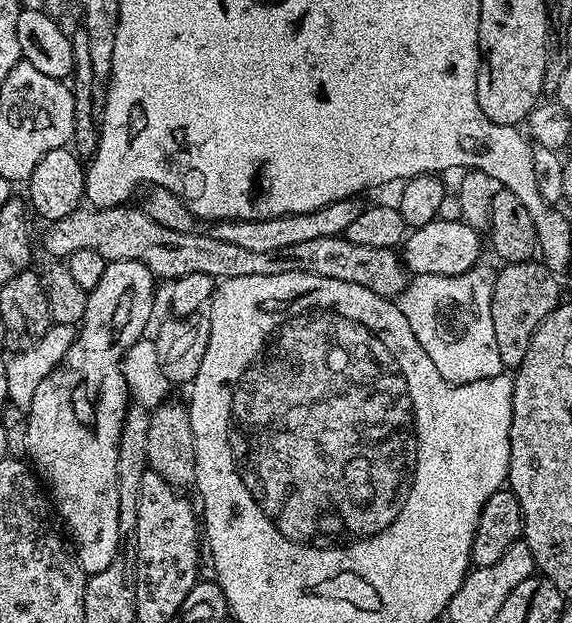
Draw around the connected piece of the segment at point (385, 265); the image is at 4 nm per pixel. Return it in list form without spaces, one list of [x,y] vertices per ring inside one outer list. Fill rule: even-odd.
[[[81,205],[74,213],[66,213],[66,217],[51,220],[44,231],[44,251],[56,261],[67,260],[70,253],[78,253],[78,249],[94,249],[109,263],[114,261],[138,261],[144,263],[152,274],[160,281],[171,281],[178,277],[186,277],[186,273],[206,273],[214,280],[230,277],[254,277],[255,275],[277,275],[278,273],[314,273],[318,277],[330,277],[334,281],[350,281],[350,285],[362,285],[362,289],[370,289],[370,293],[378,293],[383,299],[395,300],[408,284],[408,270],[404,268],[404,260],[393,249],[373,249],[367,245],[354,245],[354,241],[343,235],[334,237],[317,237],[311,241],[289,245],[286,249],[269,249],[258,253],[239,245],[230,245],[230,241],[218,241],[218,237],[210,237],[203,230],[190,233],[178,233],[174,229],[165,229],[158,221],[150,221],[139,206],[93,207]]]

